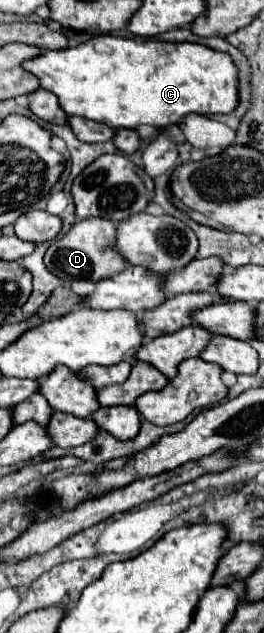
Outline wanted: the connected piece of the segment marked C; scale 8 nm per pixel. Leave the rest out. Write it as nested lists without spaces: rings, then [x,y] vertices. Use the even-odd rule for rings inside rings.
[[[98,34],[74,48],[42,52],[40,56],[26,60],[22,68],[38,76],[40,88],[58,96],[58,104],[68,116],[84,116],[110,128],[136,128],[140,124],[166,128],[178,124],[186,114],[228,114],[238,104],[238,72],[234,62],[230,56],[202,44],[172,44],[160,40],[138,42],[132,38]]]

